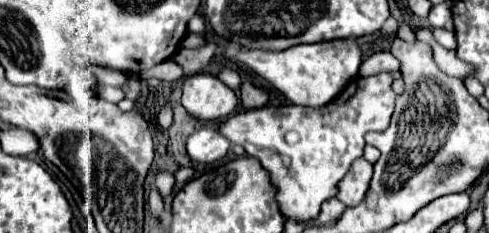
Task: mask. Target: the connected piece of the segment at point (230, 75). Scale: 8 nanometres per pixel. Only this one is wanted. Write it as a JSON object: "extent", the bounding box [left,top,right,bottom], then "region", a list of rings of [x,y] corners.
{"extent":[217,67,241,92],"region":[[[221,67],[219,74],[217,74],[219,80],[223,80],[223,84],[227,84],[233,92],[239,92],[239,86],[241,86],[241,78],[238,72],[228,67]]]}

